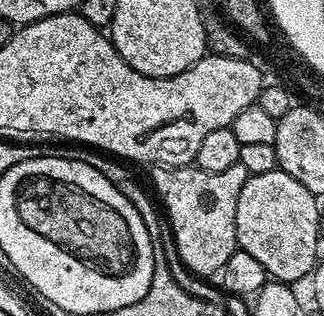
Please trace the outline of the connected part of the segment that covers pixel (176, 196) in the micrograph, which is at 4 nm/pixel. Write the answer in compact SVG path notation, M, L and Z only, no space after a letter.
M189 164L171 168L156 166L153 171L152 182L156 185L157 194L155 197L162 203L167 225L168 222L172 225L170 238L178 248L178 256L182 256L186 268L198 275L210 276L218 272L218 268L222 268L222 264L226 264L226 260L230 260L230 256L238 248L236 209L238 192L249 177L246 168L237 164L226 168L226 172L206 172L195 164Z

